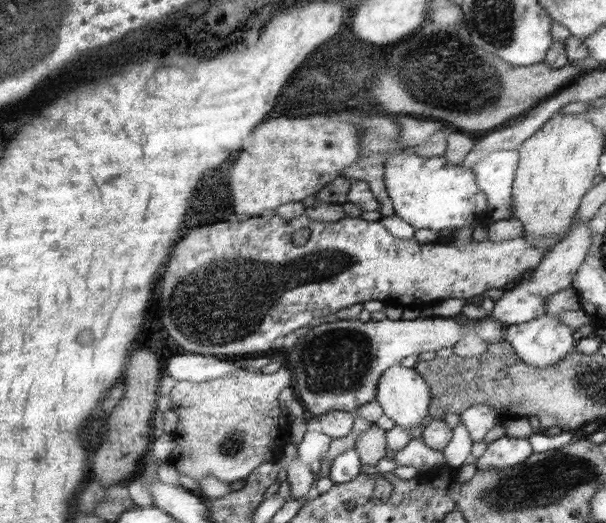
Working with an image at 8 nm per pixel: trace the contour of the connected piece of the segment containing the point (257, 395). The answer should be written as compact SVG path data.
M283 364L271 374L243 368L212 382L177 381L170 395L171 408L180 416L175 433L178 442L168 461L197 481L212 476L227 483L248 478L262 463L278 462L276 458L290 442L288 420L280 408L281 392L290 380L292 372Z

